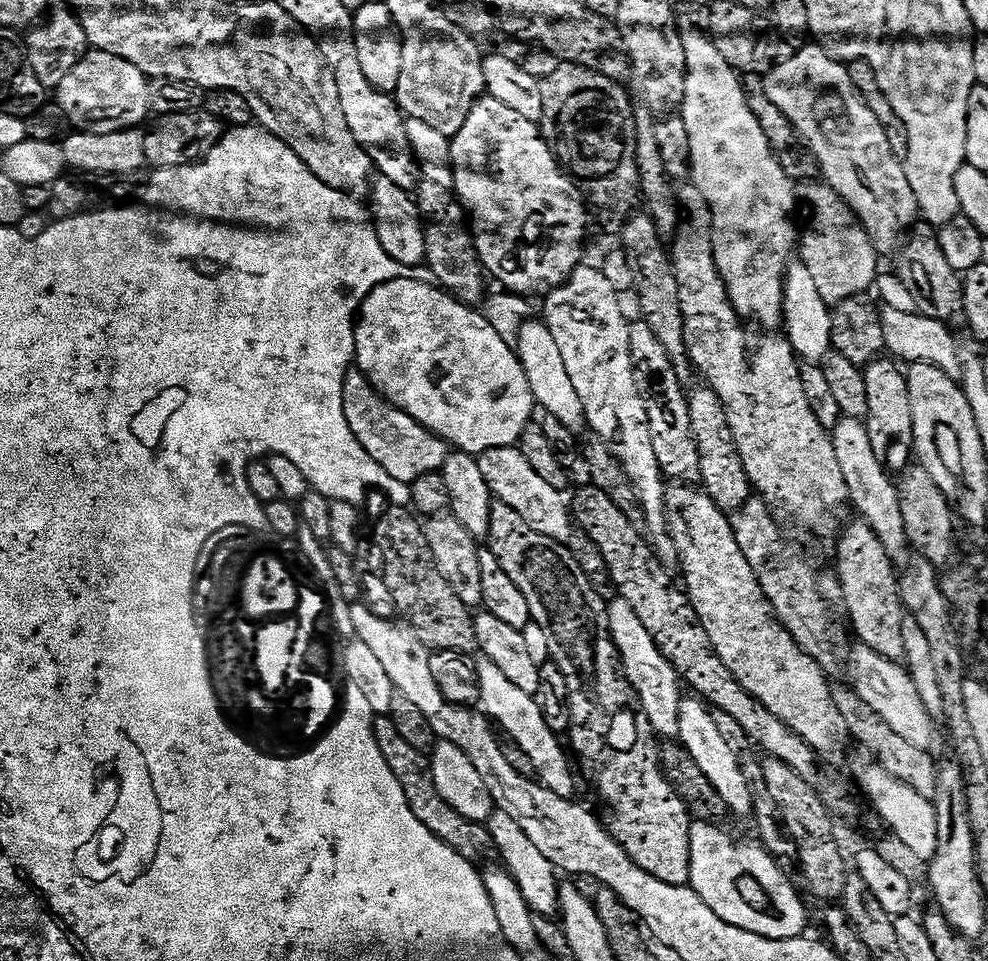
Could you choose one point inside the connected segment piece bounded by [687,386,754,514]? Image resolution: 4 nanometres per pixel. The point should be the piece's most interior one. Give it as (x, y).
(722, 476)

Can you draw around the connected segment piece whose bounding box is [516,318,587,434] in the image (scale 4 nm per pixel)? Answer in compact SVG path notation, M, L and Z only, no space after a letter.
M538 318L527 319L521 326L516 349L537 405L546 414L556 416L569 433L578 434L578 431L584 430L587 420L582 409L582 400L570 379L570 374L567 373L562 350L555 344L548 325Z

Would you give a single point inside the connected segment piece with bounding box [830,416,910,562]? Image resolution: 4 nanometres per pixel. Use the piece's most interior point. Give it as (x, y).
(872, 490)

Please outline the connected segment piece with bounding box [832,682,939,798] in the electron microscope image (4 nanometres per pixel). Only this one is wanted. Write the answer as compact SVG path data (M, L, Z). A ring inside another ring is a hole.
M838 682L832 684L832 697L848 726L851 739L856 739L872 755L869 757L875 763L882 765L892 776L897 776L899 780L906 782L914 790L918 790L918 794L931 798L936 792L939 776L938 761L936 762L935 755L914 746L906 738L902 738L902 734L898 734L889 723L882 722L882 718L878 718L878 714L874 714L870 706L862 702L855 688L847 683L844 684L838 684Z

